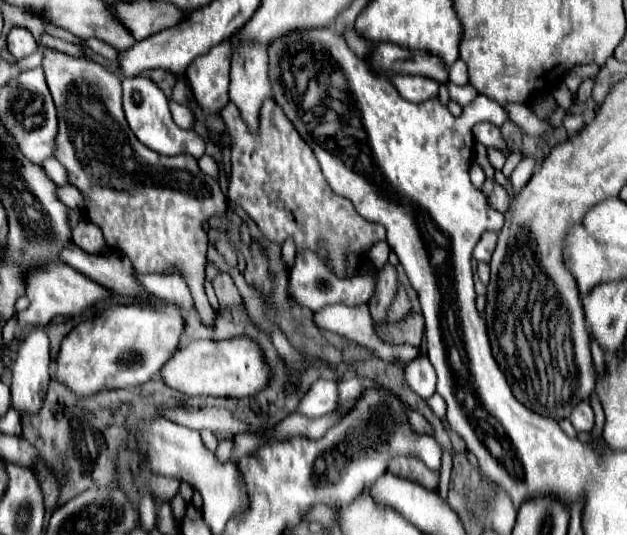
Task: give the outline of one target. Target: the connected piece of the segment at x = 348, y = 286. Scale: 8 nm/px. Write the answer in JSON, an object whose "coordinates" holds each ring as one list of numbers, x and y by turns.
{"coordinates":[[302,252,295,257,294,264,290,270,290,287,288,294,292,300,310,312,318,312,327,305,334,303,343,303,348,306,358,306,366,304,370,296,374,294,375,276,374,272,370,274,356,274,352,278,339,279,320,262,320,258,312,252]]}

